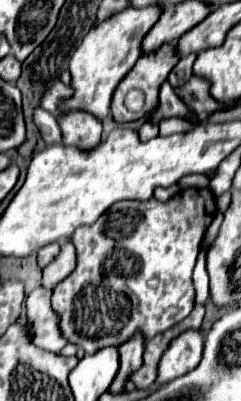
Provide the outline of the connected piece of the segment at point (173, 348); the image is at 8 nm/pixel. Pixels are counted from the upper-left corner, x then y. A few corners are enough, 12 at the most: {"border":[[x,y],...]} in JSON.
{"border":[[186,329],[160,361],[156,385],[192,371],[204,331]]}

